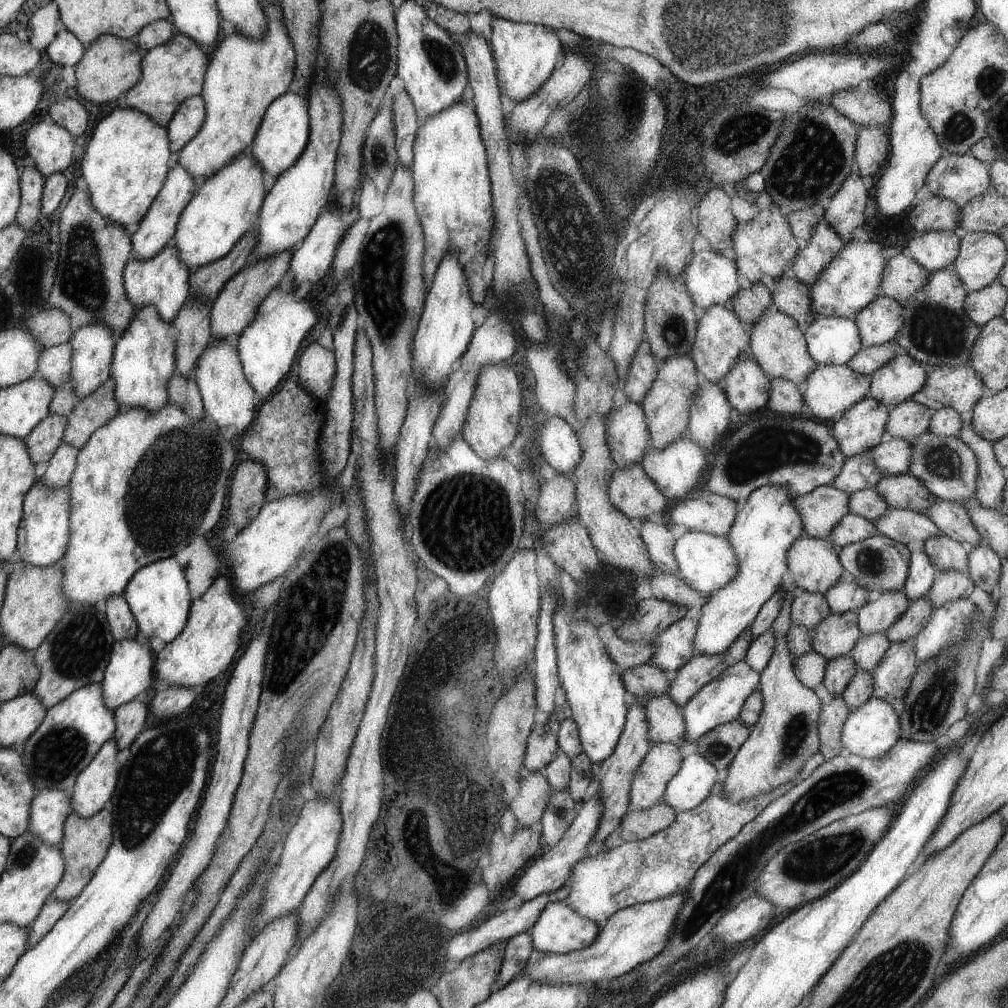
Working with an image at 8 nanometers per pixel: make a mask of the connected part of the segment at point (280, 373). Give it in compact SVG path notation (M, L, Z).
M278 286L262 300L254 320L236 340L240 342L239 357L244 358L243 370L248 370L248 378L252 378L251 385L256 386L261 397L268 398L274 392L274 386L278 388L286 378L294 360L298 358L304 338L310 334L316 322L318 318L304 295L298 298L292 290L280 290Z

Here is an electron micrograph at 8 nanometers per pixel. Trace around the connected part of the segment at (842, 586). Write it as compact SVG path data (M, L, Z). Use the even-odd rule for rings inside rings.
M838 581L825 595L830 604L831 612L836 614L858 612L869 602L875 601L878 593L862 588L856 581Z

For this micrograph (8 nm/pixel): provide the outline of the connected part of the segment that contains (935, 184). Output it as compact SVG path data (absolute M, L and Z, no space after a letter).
M972 153L940 157L929 173L926 182L934 197L950 199L963 207L970 199L985 193L991 186L991 174L988 163L978 160Z

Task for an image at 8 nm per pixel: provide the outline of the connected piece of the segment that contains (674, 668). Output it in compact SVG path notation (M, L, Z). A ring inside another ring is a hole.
M686 617L671 624L650 641L655 644L651 664L662 667L669 675L676 674L692 657L696 656L697 630L698 623Z

